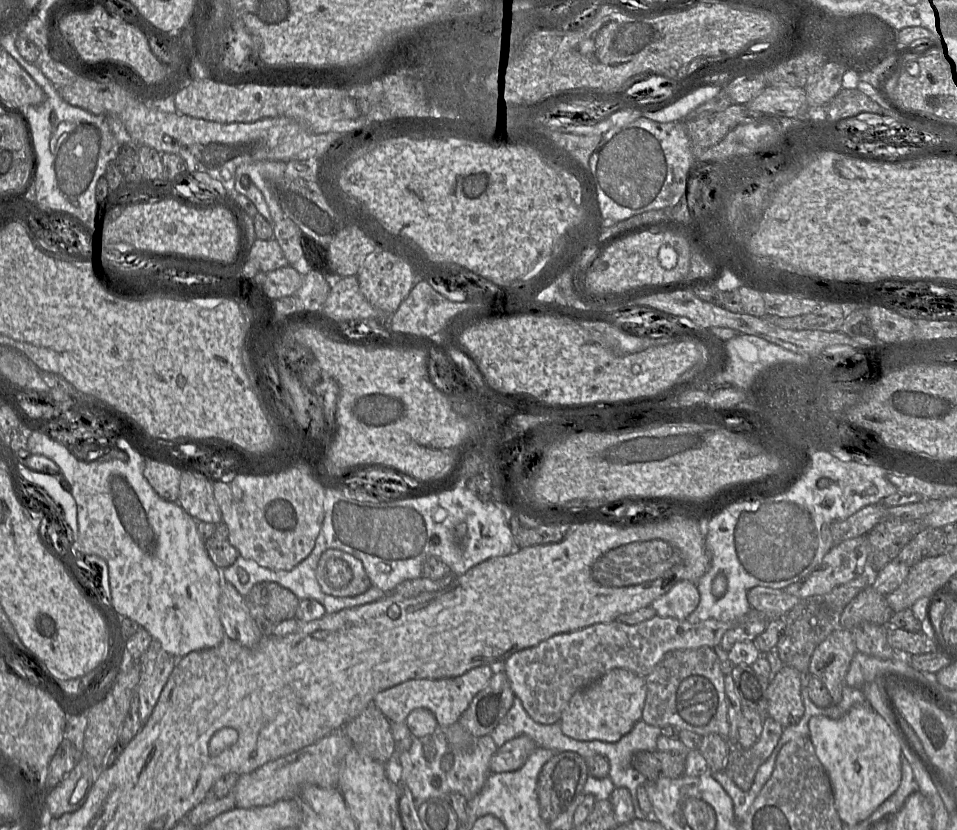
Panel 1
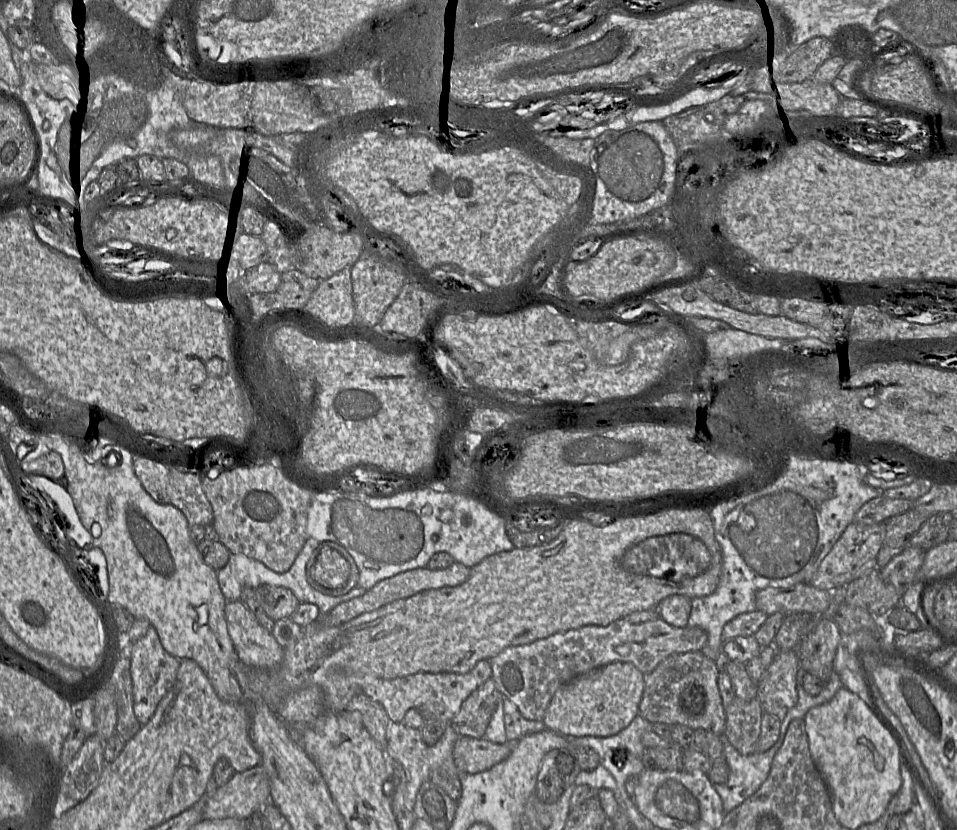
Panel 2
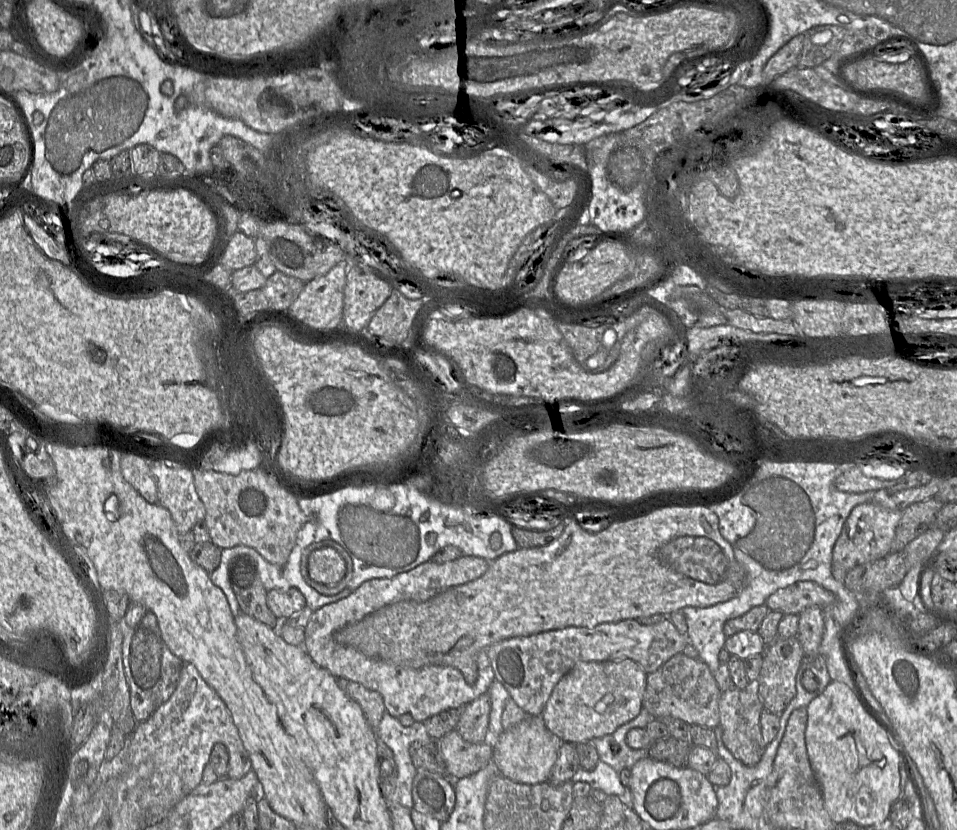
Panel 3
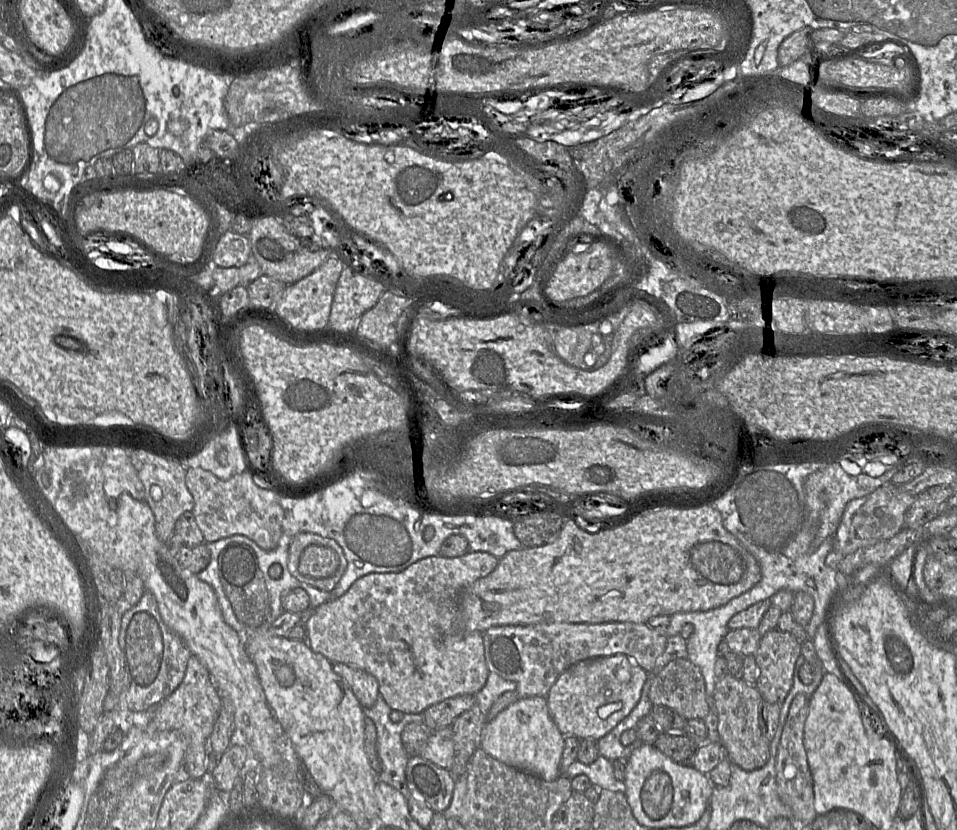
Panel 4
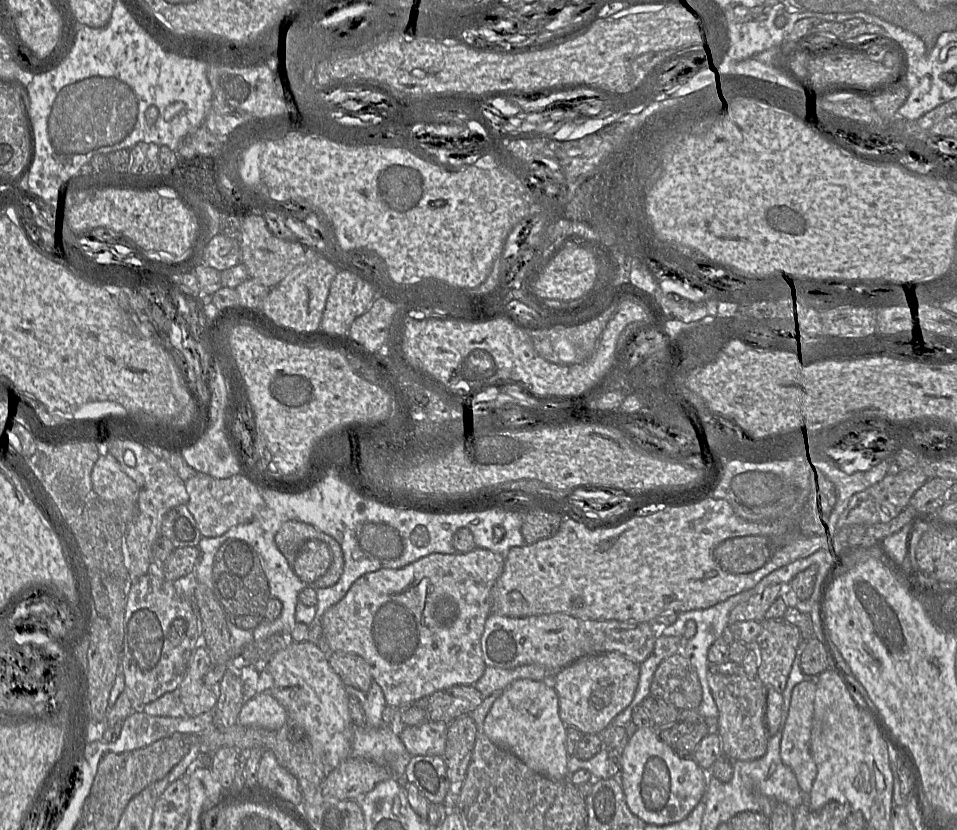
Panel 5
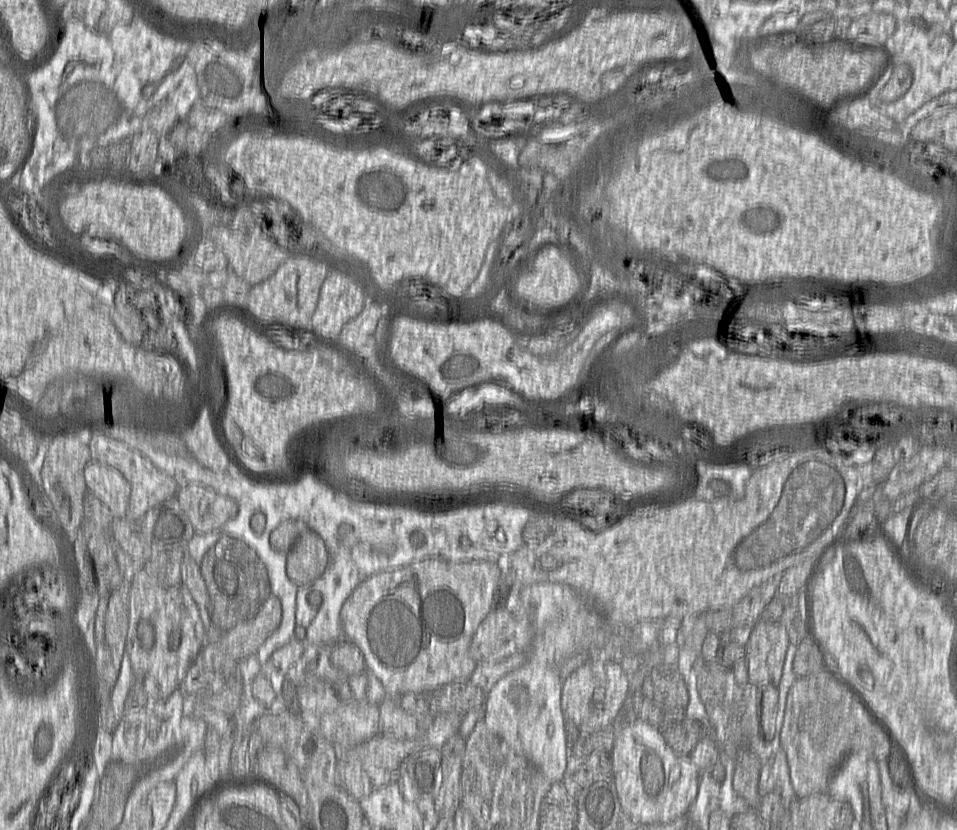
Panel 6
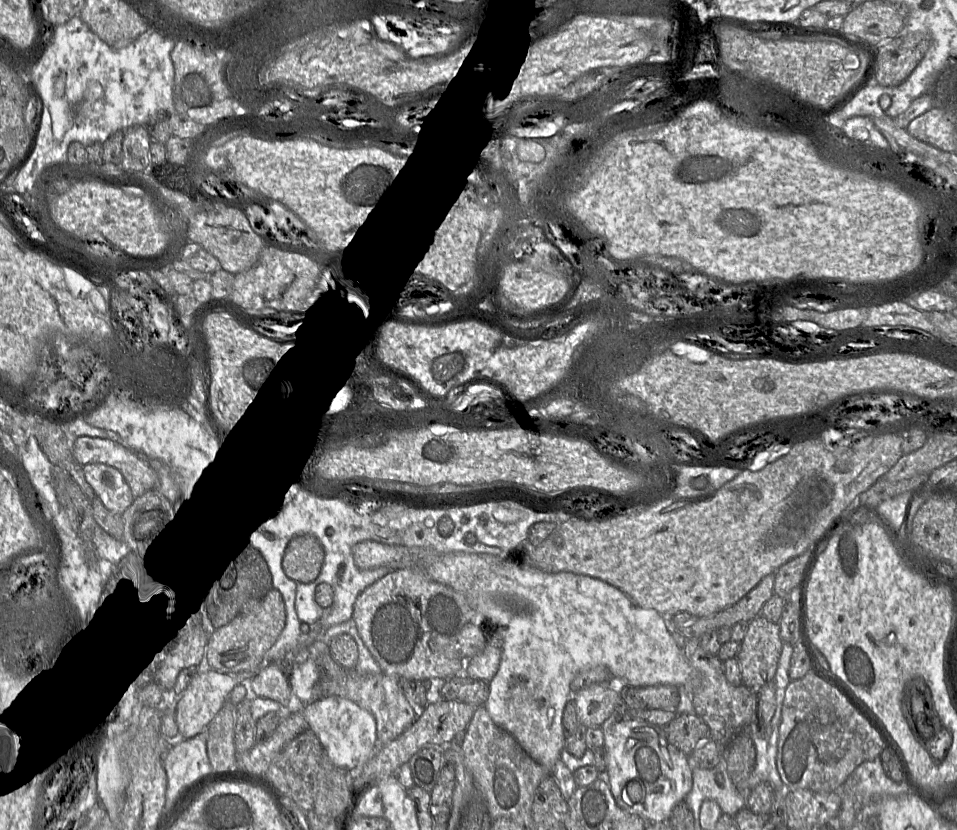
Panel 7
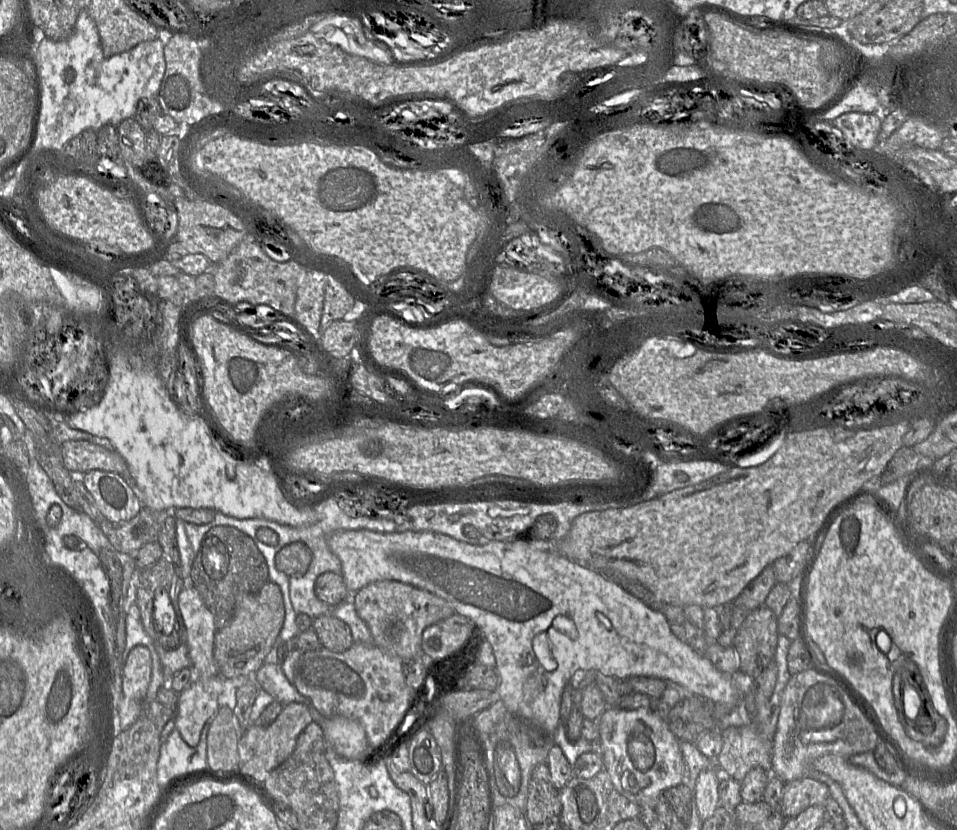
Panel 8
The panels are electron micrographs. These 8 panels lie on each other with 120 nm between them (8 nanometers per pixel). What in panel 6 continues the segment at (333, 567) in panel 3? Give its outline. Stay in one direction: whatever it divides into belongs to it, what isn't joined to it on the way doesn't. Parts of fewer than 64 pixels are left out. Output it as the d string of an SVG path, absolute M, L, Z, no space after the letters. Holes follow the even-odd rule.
M310 529L301 533L287 554L287 577L297 586L309 586L327 566L328 552L321 536Z

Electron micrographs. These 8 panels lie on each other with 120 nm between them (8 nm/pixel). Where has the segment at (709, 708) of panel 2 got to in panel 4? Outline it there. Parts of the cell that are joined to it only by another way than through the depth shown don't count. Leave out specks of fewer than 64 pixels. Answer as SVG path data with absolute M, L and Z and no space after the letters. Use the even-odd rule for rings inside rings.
M687 658L669 662L652 679L649 698L653 705L664 705L674 709L685 719L704 719L709 713L705 681L698 666Z

